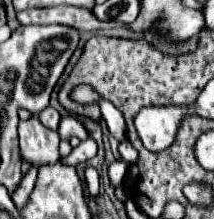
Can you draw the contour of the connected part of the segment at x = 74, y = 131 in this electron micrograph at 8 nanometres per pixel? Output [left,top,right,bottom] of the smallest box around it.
[58,116,88,140]

